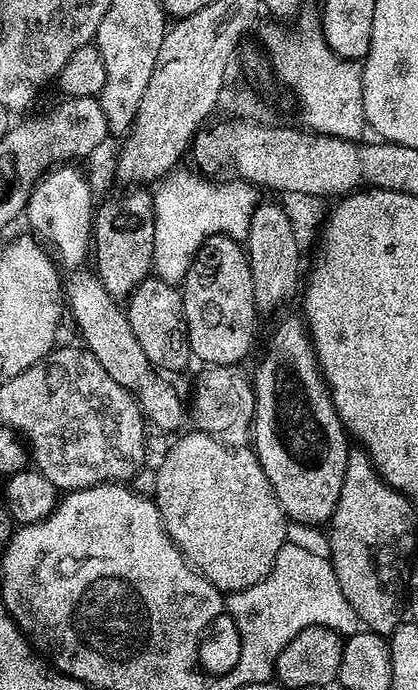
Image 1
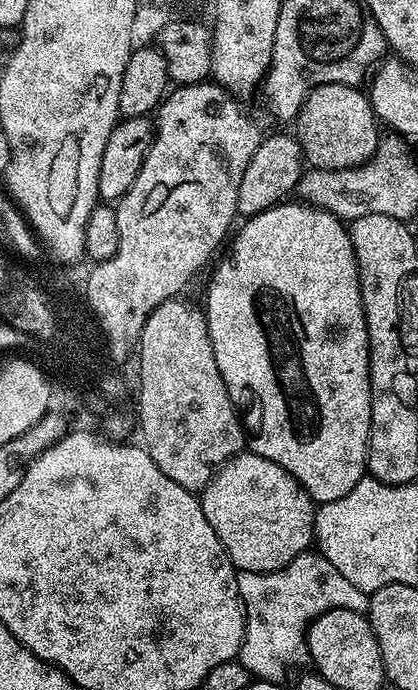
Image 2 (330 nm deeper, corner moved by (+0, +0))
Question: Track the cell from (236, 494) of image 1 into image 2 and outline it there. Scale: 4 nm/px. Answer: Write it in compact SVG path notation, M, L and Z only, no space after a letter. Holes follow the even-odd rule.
M245 450L239 456L235 456L228 461L227 464L221 464L212 481L205 486L203 492L199 493L198 499L202 506L202 514L206 514L206 522L210 522L210 526L214 526L214 534L218 534L226 554L232 560L232 565L240 572L273 572L279 568L285 568L290 562L294 562L294 558L298 558L302 553L309 551L313 547L314 537L312 531L314 530L317 505L314 503L312 495L291 474L286 470L282 470L282 466L262 458L254 451Z

